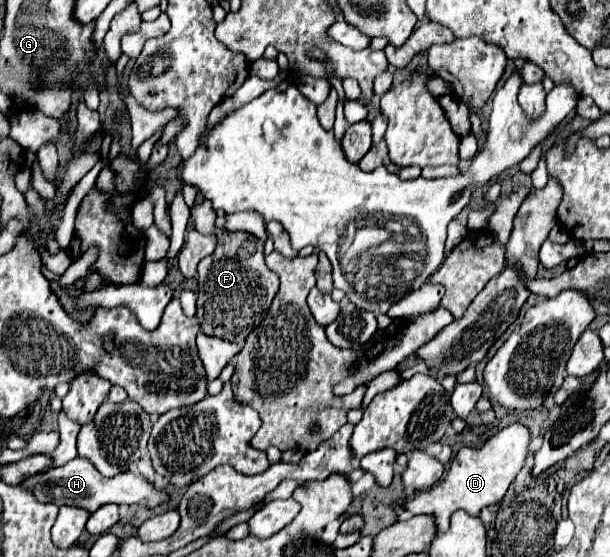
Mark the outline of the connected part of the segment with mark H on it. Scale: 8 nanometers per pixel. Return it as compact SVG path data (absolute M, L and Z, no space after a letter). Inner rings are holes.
M82 457L72 459L64 467L50 469L48 473L38 473L38 475L26 479L26 483L22 483L22 487L32 487L32 491L36 493L38 499L44 499L48 503L54 501L54 505L58 505L58 507L72 505L72 507L82 507L90 513L94 513L98 507L102 507L106 503L116 503L116 505L140 505L142 503L144 507L154 509L170 499L168 491L158 489L154 483L144 479L140 473L122 471L114 477L104 477L96 471L96 467L88 459L82 459Z

